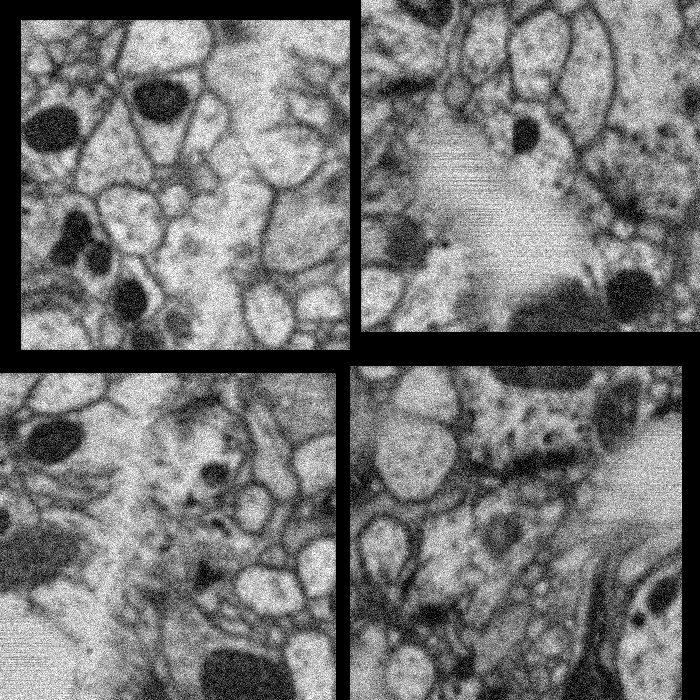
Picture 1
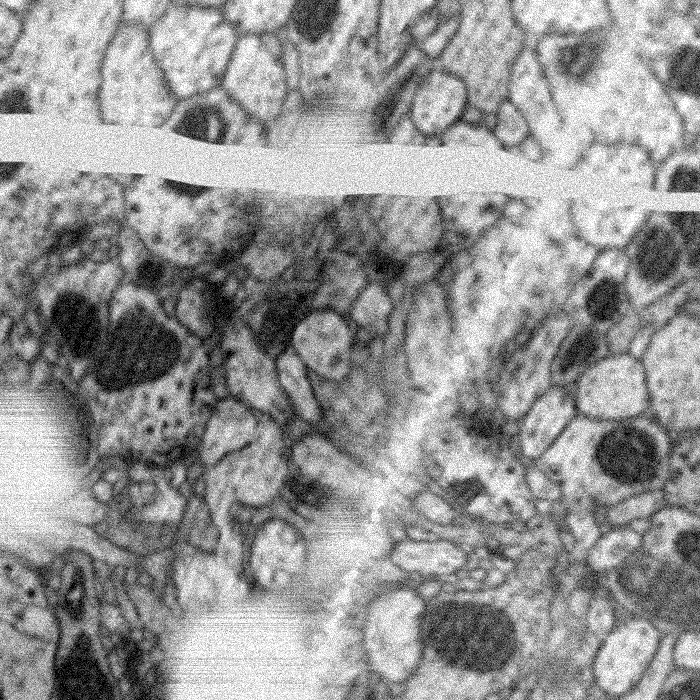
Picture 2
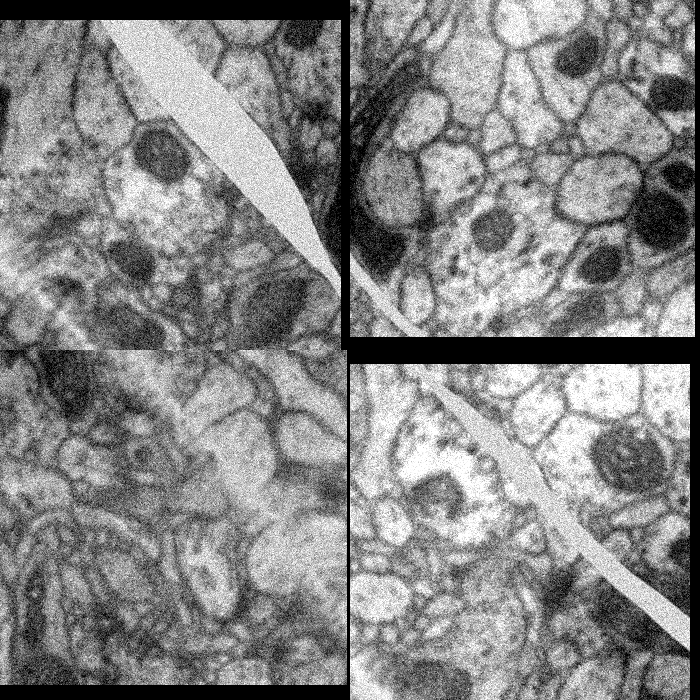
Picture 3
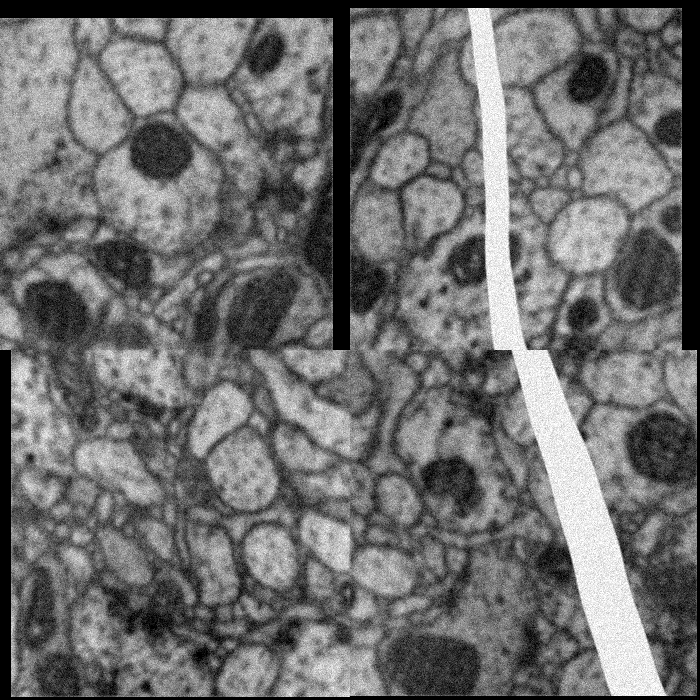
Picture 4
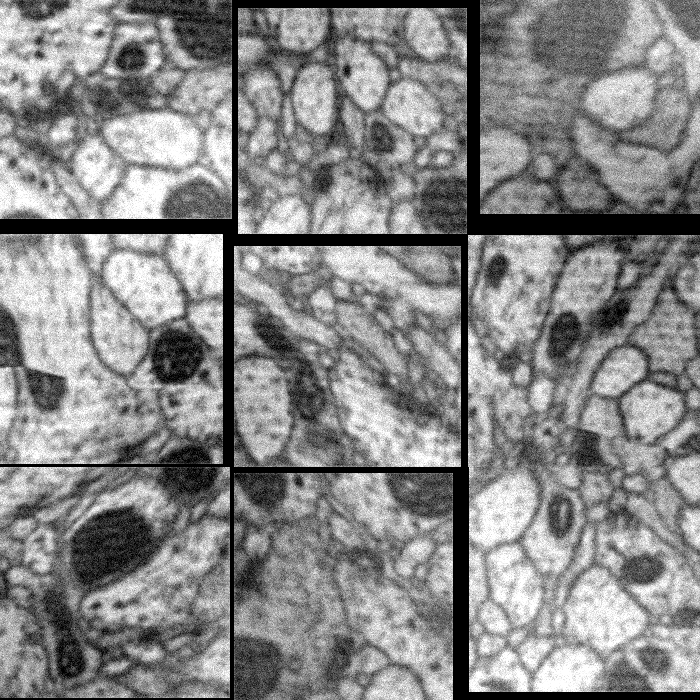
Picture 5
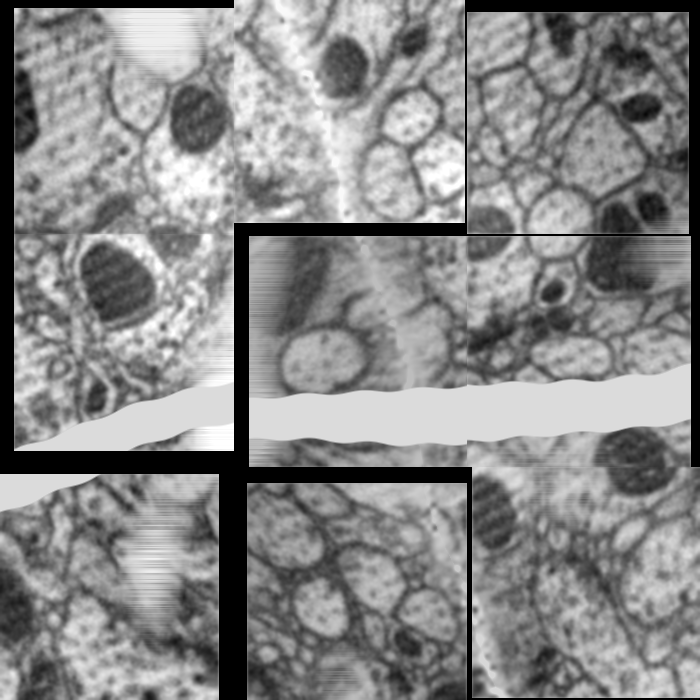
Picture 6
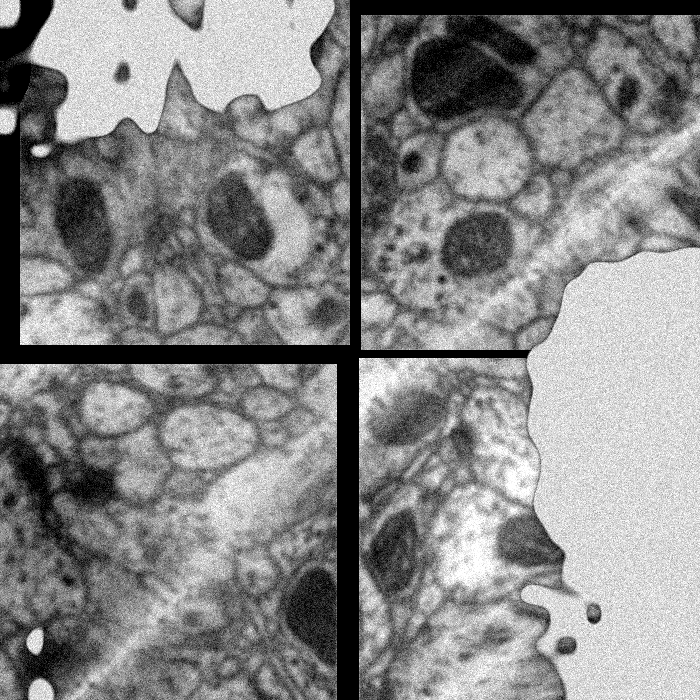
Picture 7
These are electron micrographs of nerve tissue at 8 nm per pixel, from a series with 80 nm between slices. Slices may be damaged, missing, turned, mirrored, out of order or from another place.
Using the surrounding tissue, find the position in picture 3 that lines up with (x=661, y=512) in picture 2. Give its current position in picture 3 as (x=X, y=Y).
(x=659, y=518)

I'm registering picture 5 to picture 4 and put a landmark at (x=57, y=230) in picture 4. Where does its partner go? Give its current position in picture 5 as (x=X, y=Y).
(x=126, y=455)

